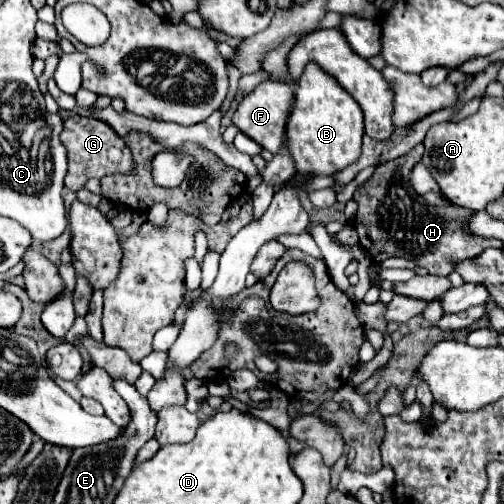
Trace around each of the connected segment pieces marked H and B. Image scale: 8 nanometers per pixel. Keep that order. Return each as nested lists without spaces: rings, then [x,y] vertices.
[[[423,144],[407,152],[401,158],[389,160],[375,170],[375,174],[355,192],[357,202],[355,230],[359,234],[359,246],[369,252],[373,262],[383,262],[385,258],[399,256],[427,268],[429,274],[449,276],[455,272],[455,264],[479,256],[485,248],[503,248],[501,240],[481,238],[469,230],[471,212],[467,208],[433,208],[429,206],[409,182],[413,166],[423,156]]]
[[[309,62],[295,86],[297,102],[287,124],[287,140],[299,174],[331,176],[361,156],[363,112],[361,106],[337,84],[331,74]]]

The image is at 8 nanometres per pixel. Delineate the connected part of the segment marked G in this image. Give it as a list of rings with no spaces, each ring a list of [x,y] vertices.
[[[79,114],[69,116],[61,132],[61,142],[69,152],[69,172],[65,176],[65,188],[73,192],[81,190],[89,178],[103,178],[107,174],[117,174],[117,172],[119,174],[133,172],[131,150],[125,146],[123,138],[119,138],[115,130],[111,130],[111,126],[107,126],[101,120],[95,120],[91,116],[85,118]]]

